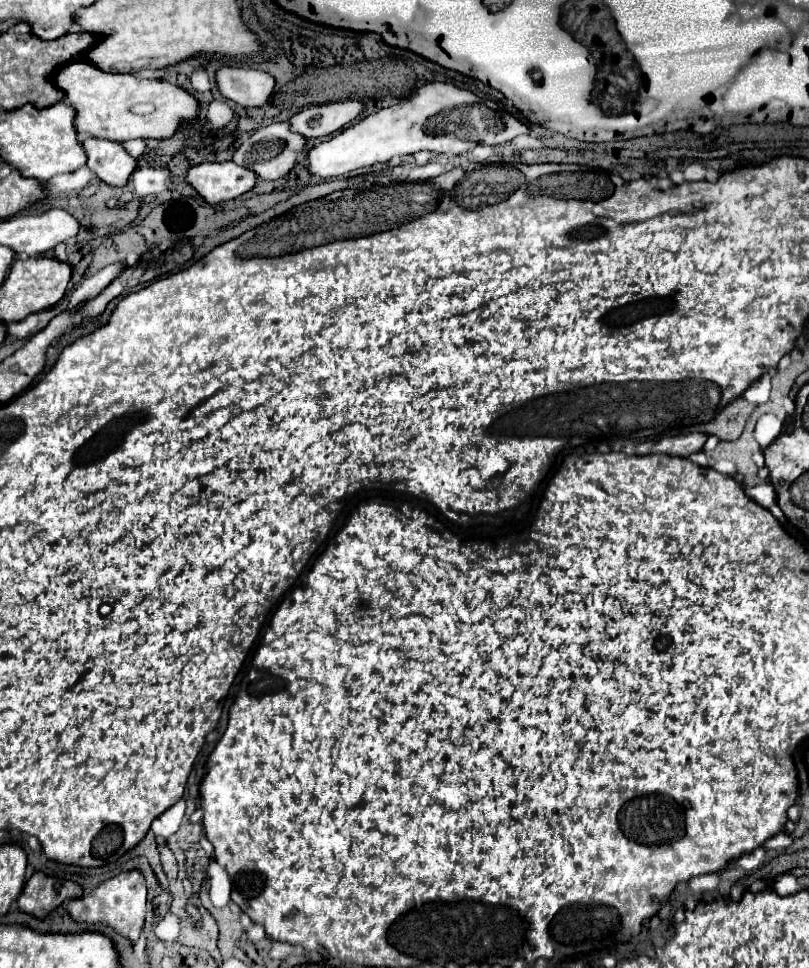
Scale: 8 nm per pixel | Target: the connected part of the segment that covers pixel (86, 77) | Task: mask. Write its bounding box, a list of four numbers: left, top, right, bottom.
[53,60,199,142]

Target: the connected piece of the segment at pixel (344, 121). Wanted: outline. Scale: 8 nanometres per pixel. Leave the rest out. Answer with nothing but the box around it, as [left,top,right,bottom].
[289,100,365,138]

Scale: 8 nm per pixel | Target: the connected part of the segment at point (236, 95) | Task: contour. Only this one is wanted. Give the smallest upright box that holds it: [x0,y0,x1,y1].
[215,66,275,108]

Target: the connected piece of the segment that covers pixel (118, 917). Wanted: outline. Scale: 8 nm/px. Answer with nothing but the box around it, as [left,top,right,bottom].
[69,870,147,944]

